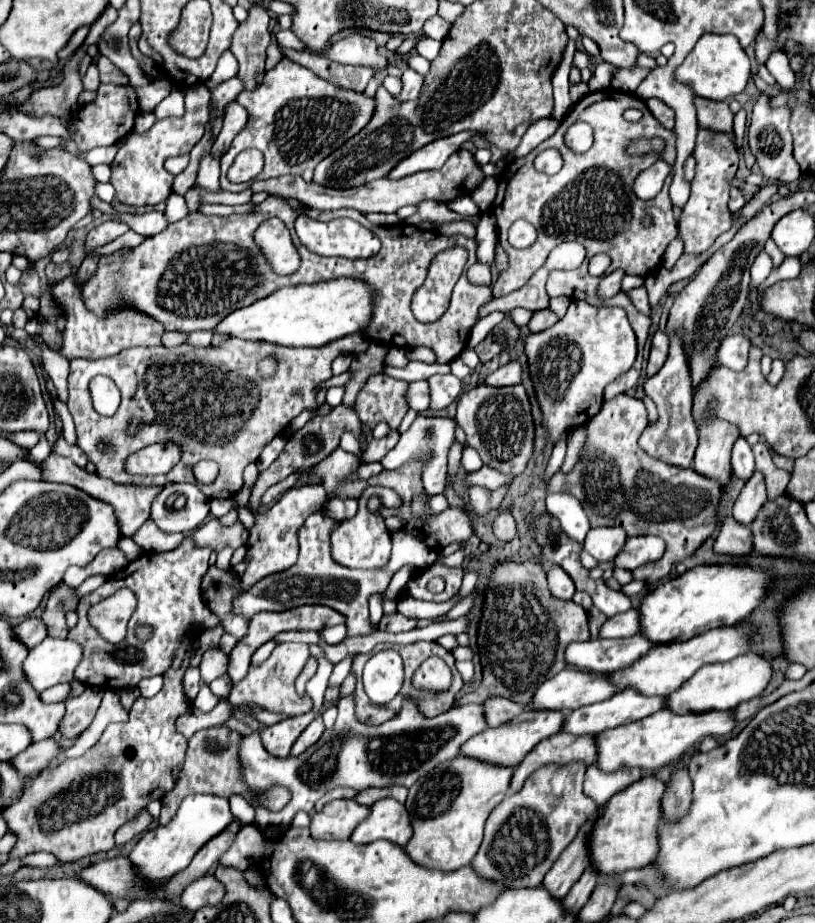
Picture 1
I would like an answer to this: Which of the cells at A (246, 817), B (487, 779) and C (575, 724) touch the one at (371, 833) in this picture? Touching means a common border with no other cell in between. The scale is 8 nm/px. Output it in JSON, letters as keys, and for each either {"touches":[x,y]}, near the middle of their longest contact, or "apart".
{"A":"apart","B":{"touches":[409,824]},"C":"apart"}

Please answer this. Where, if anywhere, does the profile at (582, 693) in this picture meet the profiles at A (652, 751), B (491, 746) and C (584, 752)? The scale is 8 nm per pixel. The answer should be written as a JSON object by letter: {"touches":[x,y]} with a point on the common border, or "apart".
{"A":"apart","B":{"touches":[544,711]},"C":"apart"}

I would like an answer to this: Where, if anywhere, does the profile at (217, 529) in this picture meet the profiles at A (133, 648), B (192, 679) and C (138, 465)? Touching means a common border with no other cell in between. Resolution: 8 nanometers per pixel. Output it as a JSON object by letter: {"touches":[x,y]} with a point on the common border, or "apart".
{"A":{"touches":[199,545]},"B":"apart","C":"apart"}

